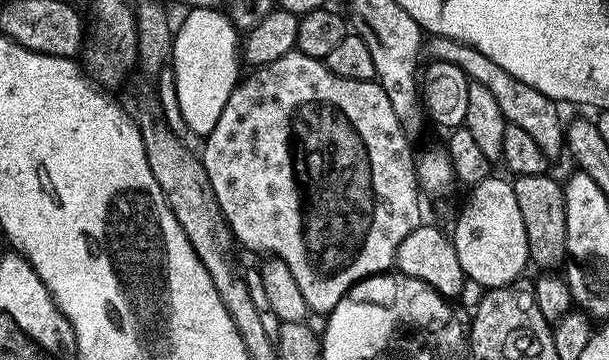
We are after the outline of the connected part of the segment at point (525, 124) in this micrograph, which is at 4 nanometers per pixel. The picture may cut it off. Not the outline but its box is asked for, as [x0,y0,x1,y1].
[426,38,566,161]

